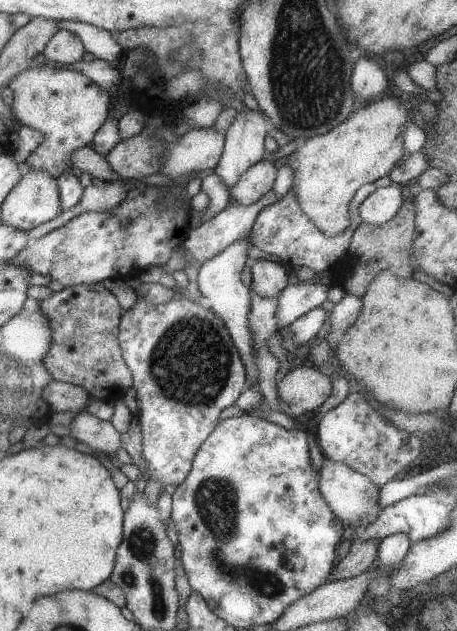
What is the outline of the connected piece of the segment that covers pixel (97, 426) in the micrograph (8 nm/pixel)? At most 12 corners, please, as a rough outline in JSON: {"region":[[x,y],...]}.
{"region":[[77,413],[69,435],[109,456],[120,433],[107,421]]}

